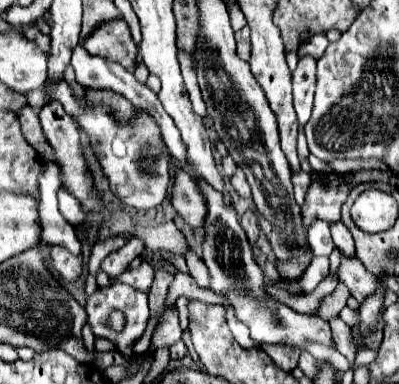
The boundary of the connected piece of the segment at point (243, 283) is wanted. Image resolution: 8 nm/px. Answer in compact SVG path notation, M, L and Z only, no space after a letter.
M198 182L198 184L200 184L200 190L202 190L202 194L206 196L206 202L208 202L208 216L206 216L206 226L204 226L206 228L204 264L208 266L210 278L212 278L210 290L214 290L216 294L224 294L226 306L232 306L234 312L236 312L236 318L242 320L250 328L250 336L252 336L254 342L262 342L262 344L292 342L298 348L304 348L308 342L320 342L320 344L326 344L326 346L334 348L336 344L332 340L332 332L330 332L328 322L324 322L318 316L298 314L292 308L288 308L286 304L280 304L274 298L264 294L264 274L258 268L258 264L254 262L254 258L252 258L252 246L248 244L248 238L246 238L246 234L244 234L244 230L240 226L240 218L238 218L236 210L226 210L226 206L222 206L222 194L214 194L214 190L210 190L210 186L202 186L202 182Z

